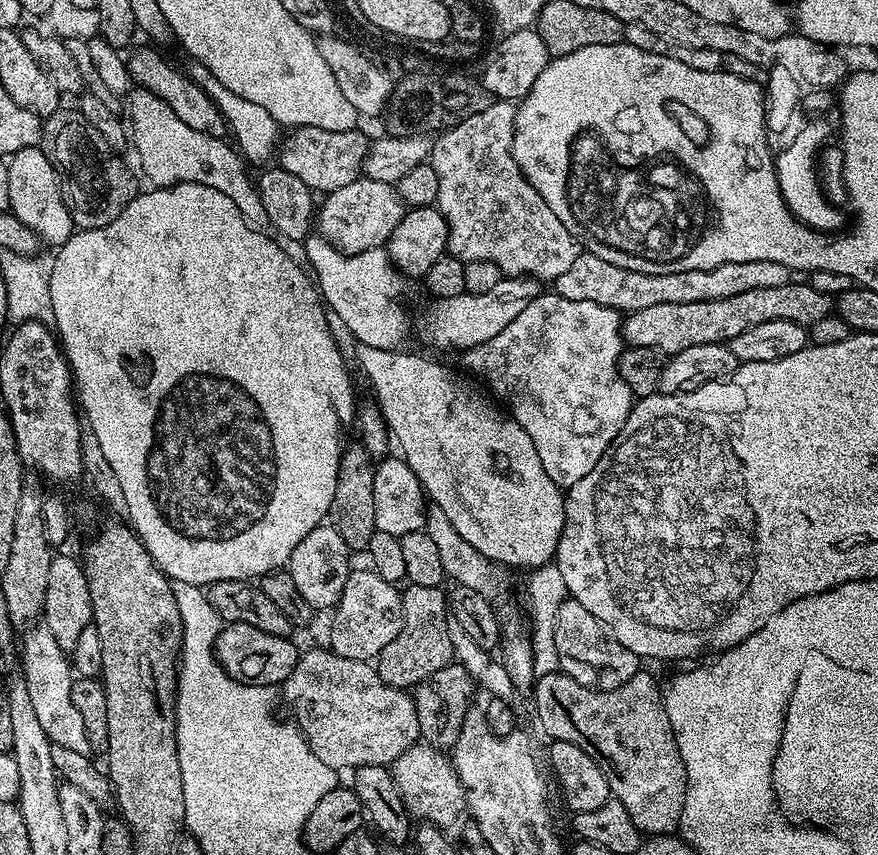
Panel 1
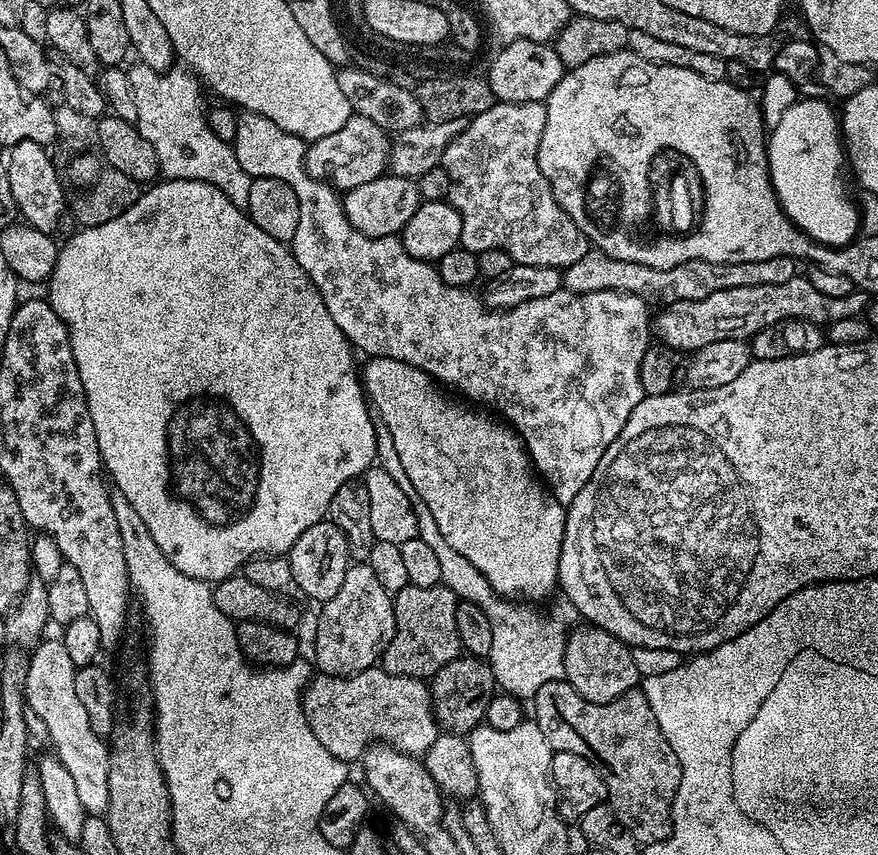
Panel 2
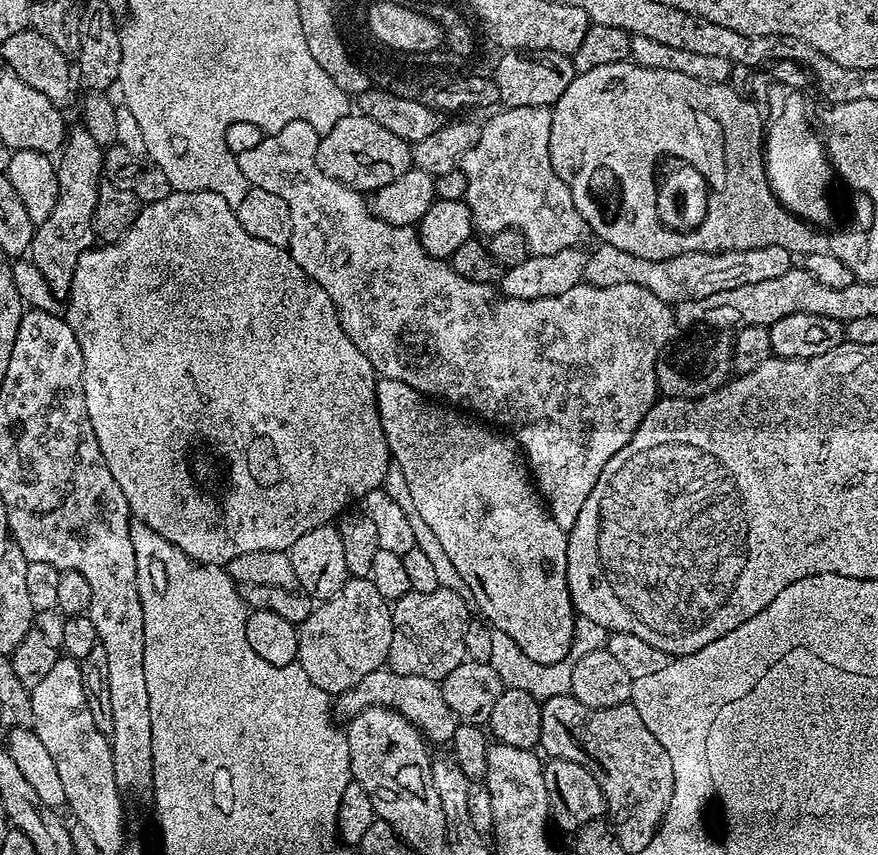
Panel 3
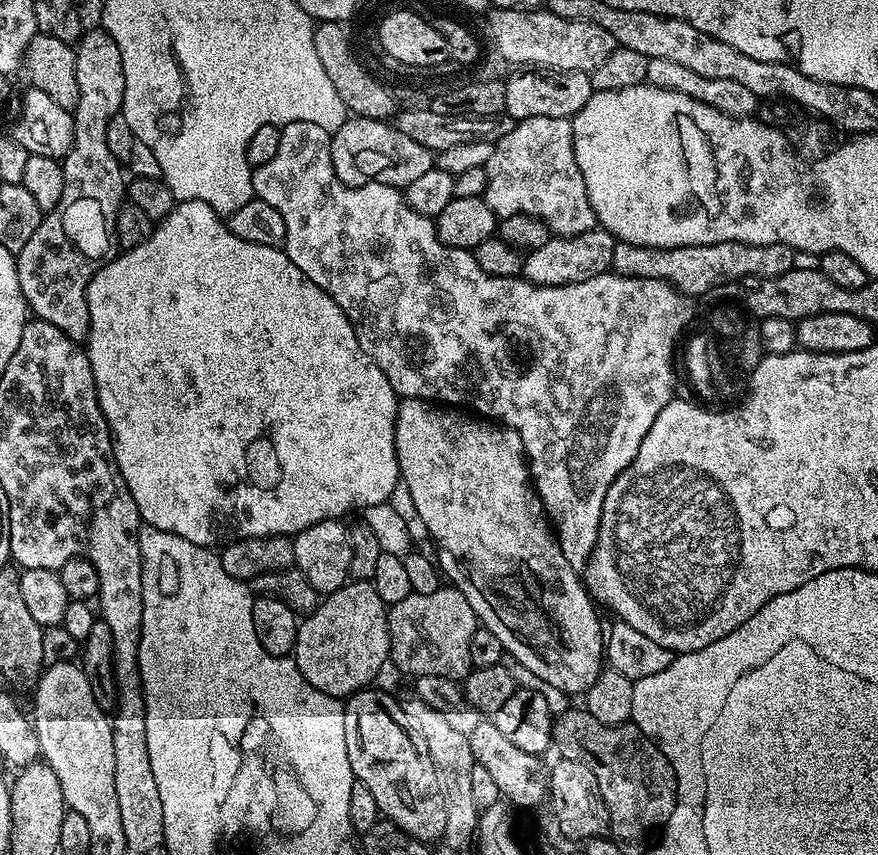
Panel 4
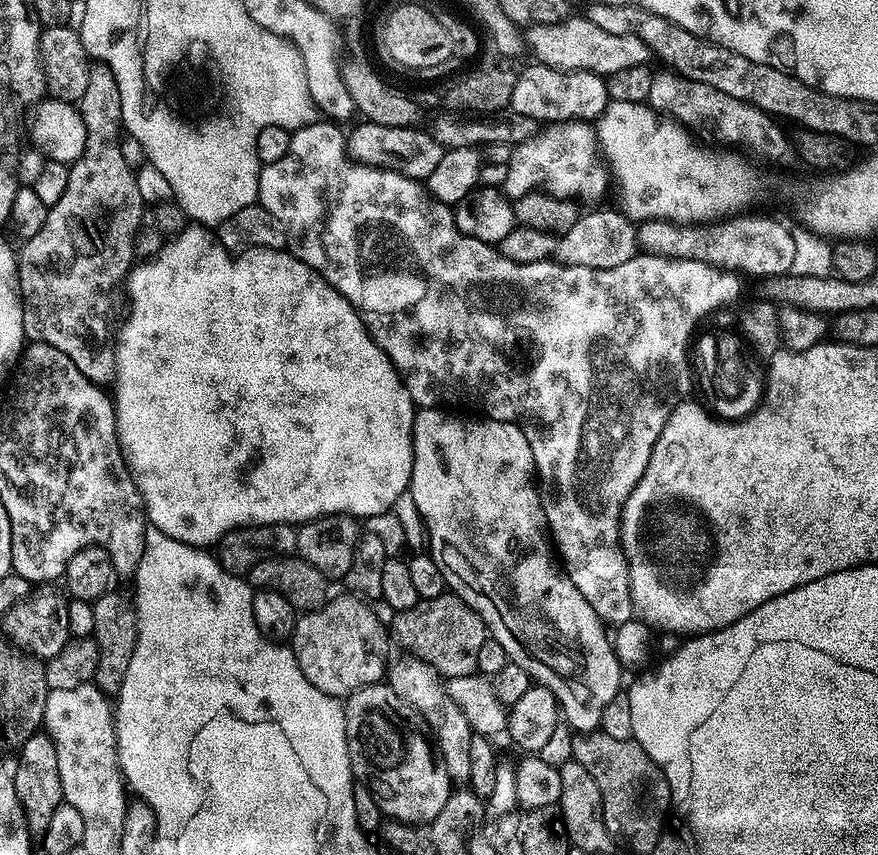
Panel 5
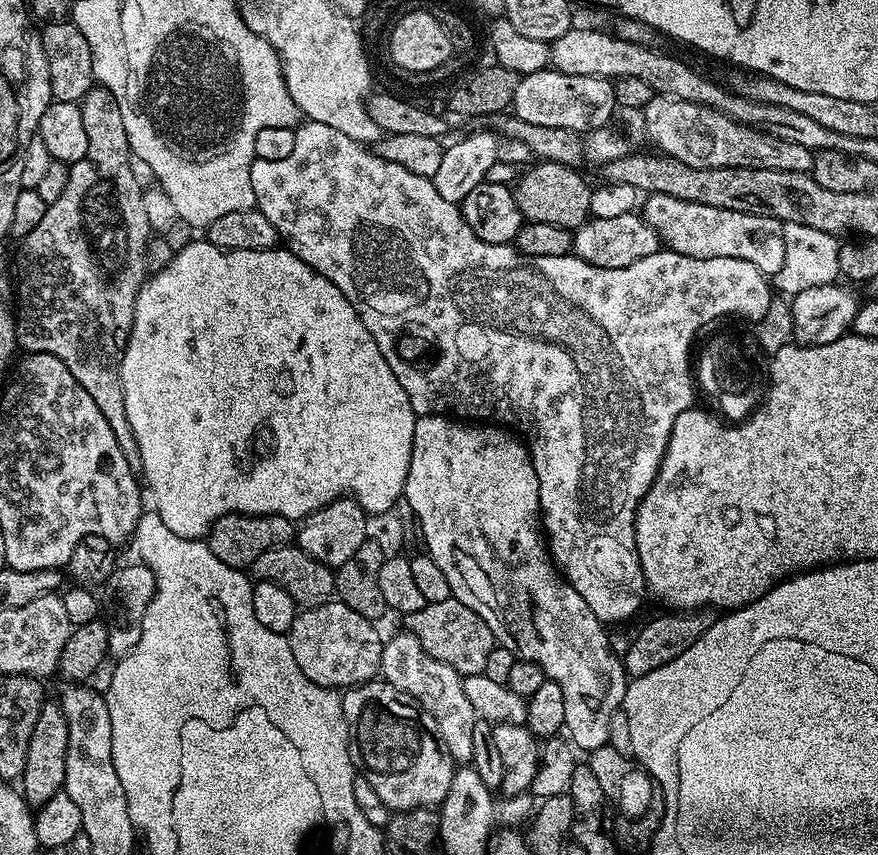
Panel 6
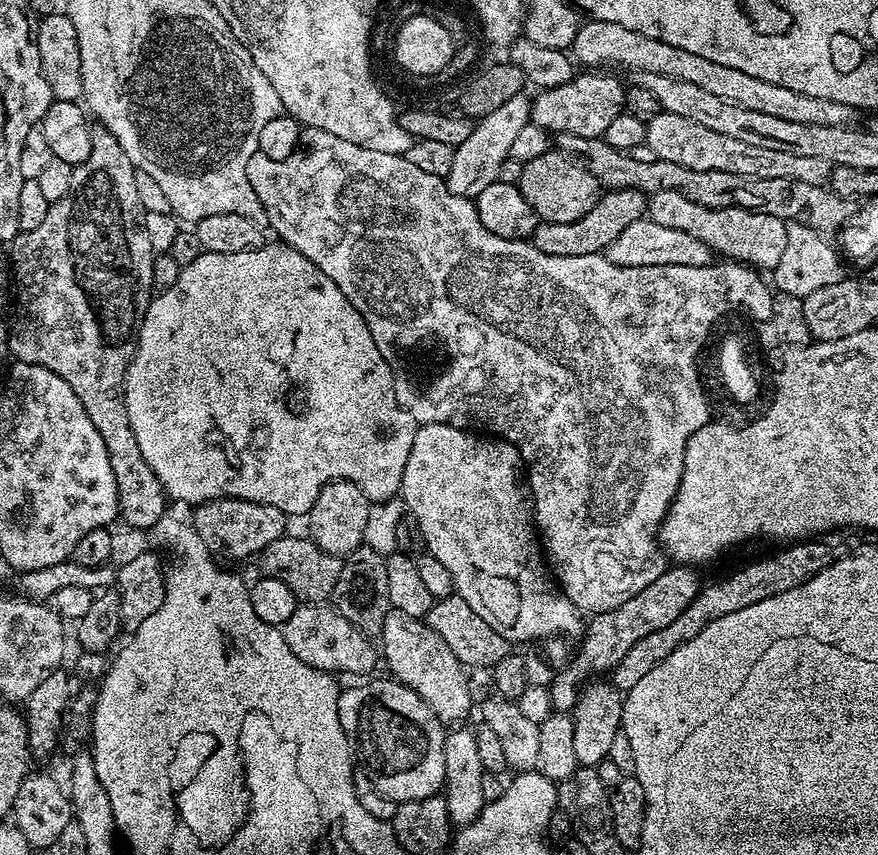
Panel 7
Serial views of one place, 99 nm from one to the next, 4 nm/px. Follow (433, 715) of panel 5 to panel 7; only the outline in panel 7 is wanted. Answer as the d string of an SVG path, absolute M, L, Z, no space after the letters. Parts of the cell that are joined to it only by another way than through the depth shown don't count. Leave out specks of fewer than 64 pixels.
M390 610L386 614L386 622L381 626L378 633L382 649L382 660L388 663L388 668L393 677L401 684L414 690L430 710L445 726L456 726L468 716L468 711L473 711L472 688L468 685L469 673L463 664L454 658L450 646L438 638L438 634L428 624L427 619L402 614L395 610Z

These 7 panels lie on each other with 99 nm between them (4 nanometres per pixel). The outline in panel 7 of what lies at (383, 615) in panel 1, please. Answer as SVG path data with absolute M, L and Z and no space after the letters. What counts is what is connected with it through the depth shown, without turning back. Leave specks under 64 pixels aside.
M301 603L294 610L294 614L286 618L282 631L286 646L290 646L290 650L294 650L294 654L298 654L302 662L306 662L306 666L314 666L323 672L349 672L356 676L352 678L360 678L363 677L360 676L363 672L368 672L375 666L376 660L378 664L378 652L373 641L362 630L358 630L358 626L346 622L346 618L342 618L342 614L335 607Z

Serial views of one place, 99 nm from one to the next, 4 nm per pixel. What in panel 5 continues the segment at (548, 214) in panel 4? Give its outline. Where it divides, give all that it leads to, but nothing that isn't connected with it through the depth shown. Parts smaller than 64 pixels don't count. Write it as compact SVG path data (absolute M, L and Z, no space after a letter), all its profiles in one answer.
M561 120L559 124L541 127L533 136L513 147L507 166L506 182L502 185L502 191L512 200L543 190L559 200L579 202L581 205L588 204L584 206L596 206L601 203L599 200L603 198L604 191L610 188L610 174L598 153L595 127L586 120Z

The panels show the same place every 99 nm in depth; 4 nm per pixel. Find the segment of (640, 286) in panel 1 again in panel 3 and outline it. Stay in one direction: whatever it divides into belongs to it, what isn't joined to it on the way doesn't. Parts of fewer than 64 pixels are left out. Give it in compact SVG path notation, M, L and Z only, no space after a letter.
M603 242L595 245L593 252L587 253L588 261L584 267L583 283L602 286L622 286L633 284L650 290L662 298L669 306L675 306L681 300L697 300L718 290L734 290L734 286L746 286L766 282L770 278L782 278L794 267L794 254L783 246L766 246L746 252L687 252L678 254L669 260L651 260L640 258L638 254L628 254Z

